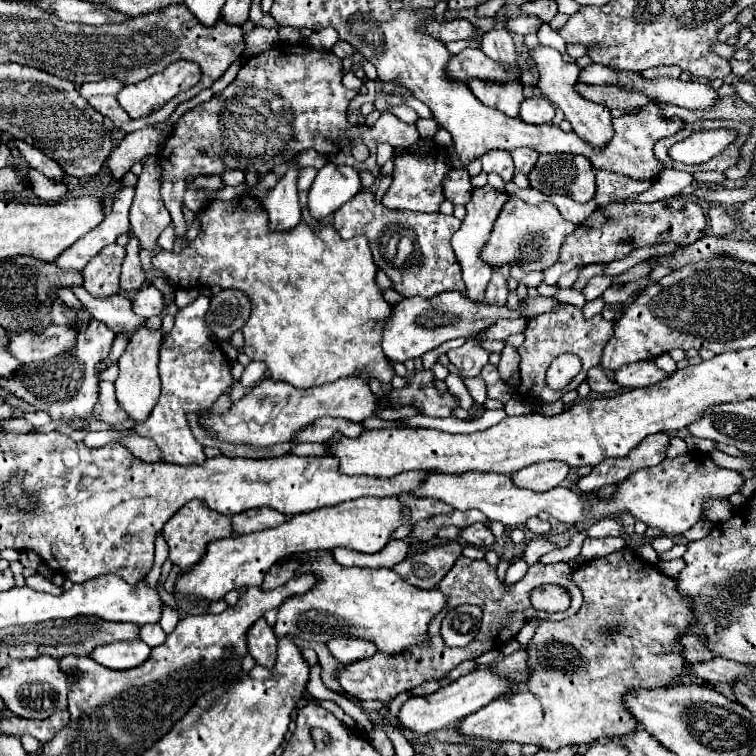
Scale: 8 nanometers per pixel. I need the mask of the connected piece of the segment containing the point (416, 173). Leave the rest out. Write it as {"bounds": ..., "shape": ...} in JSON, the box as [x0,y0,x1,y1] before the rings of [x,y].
{"bounds":[382,146,452,212],"shape":[[[432,146],[428,152],[420,154],[414,150],[404,150],[394,158],[394,172],[392,172],[392,184],[388,192],[382,198],[382,204],[386,208],[398,208],[398,210],[411,210],[415,212],[438,212],[440,204],[446,200],[442,190],[442,180],[452,170],[448,164],[448,150],[442,146]]]}

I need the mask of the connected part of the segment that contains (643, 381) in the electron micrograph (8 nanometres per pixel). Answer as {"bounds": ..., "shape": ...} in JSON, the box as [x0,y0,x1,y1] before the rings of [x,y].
{"bounds":[614,360,670,388],"shape":[[[644,360],[644,362],[636,362],[636,364],[628,364],[626,368],[620,368],[614,372],[616,382],[622,388],[646,388],[646,386],[654,386],[662,380],[666,380],[670,374],[666,374],[664,370],[660,370],[652,360]]]}

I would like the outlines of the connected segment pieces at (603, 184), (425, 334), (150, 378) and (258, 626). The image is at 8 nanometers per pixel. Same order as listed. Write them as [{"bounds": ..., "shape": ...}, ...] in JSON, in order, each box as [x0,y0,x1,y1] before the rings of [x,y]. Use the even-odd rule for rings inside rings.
[{"bounds":[596,170,650,206],"shape":[[[604,170],[604,172],[596,172],[596,204],[604,206],[610,204],[614,200],[622,200],[622,198],[630,198],[634,194],[640,194],[644,190],[650,188],[650,180],[632,180],[620,174],[612,174],[612,172]]]},{"bounds":[382,292,560,362],"shape":[[[442,292],[442,294],[428,298],[428,300],[404,298],[400,304],[394,304],[394,314],[386,322],[382,348],[384,348],[384,354],[392,362],[406,362],[406,360],[422,356],[424,352],[428,352],[432,348],[438,348],[440,344],[444,344],[452,338],[466,338],[466,340],[478,338],[480,332],[488,330],[492,324],[496,324],[502,318],[516,320],[516,318],[524,316],[524,318],[532,320],[540,314],[554,312],[556,306],[560,306],[560,302],[556,298],[548,298],[548,296],[524,298],[524,300],[520,300],[518,308],[514,308],[514,310],[510,310],[508,306],[474,302],[468,296],[464,296],[462,292]]]},{"bounds":[114,328,162,422],"shape":[[[140,328],[134,332],[128,348],[124,350],[124,354],[118,360],[120,374],[118,374],[118,380],[114,382],[116,400],[120,402],[120,408],[126,410],[128,418],[134,422],[144,422],[150,416],[150,412],[156,406],[156,400],[160,396],[160,376],[158,376],[160,342],[162,342],[162,332]]]},{"bounds":[248,618,278,668],"shape":[[[260,618],[248,632],[248,648],[250,656],[256,660],[256,664],[264,668],[272,668],[276,662],[276,644],[278,638],[274,636],[274,630],[266,624],[264,618]]]}]

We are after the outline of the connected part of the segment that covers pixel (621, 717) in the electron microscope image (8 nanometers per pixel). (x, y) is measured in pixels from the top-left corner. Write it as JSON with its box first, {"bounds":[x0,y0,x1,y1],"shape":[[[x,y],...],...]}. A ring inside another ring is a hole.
{"bounds":[460,546,696,750],"shape":[[[630,546],[589,562],[572,570],[570,576],[584,596],[578,614],[557,622],[539,620],[532,640],[524,648],[530,666],[544,664],[547,667],[529,667],[532,670],[530,678],[523,685],[517,684],[514,692],[498,696],[492,704],[460,720],[462,734],[494,742],[512,740],[520,744],[536,744],[548,750],[592,744],[600,738],[620,738],[636,732],[638,728],[636,718],[624,706],[624,696],[628,692],[642,688],[668,688],[680,684],[680,678],[690,674],[690,664],[682,656],[678,640],[686,634],[684,630],[696,622],[696,618],[692,602],[676,590],[676,580],[668,578],[654,564],[644,562]]]}

